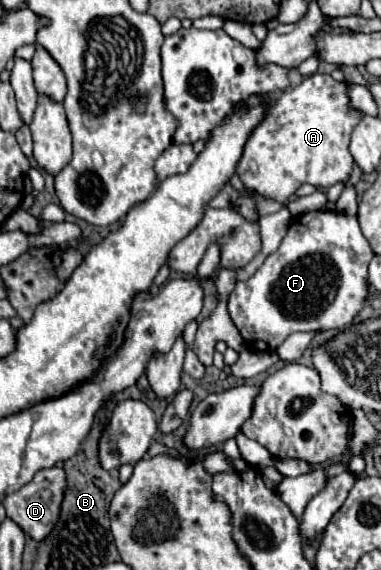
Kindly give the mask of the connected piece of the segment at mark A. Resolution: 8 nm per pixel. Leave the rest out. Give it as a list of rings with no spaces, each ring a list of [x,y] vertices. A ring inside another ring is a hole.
[[[311,75],[303,79],[301,85],[295,89],[285,91],[271,101],[269,115],[259,123],[259,127],[251,133],[243,157],[237,165],[237,175],[243,181],[245,189],[257,191],[263,197],[269,197],[279,203],[287,203],[289,197],[297,191],[301,183],[313,183],[315,187],[327,189],[335,183],[347,183],[353,171],[353,157],[349,155],[349,135],[353,127],[359,123],[363,117],[357,111],[351,111],[347,107],[349,99],[345,93],[347,85],[335,81],[331,75]]]

